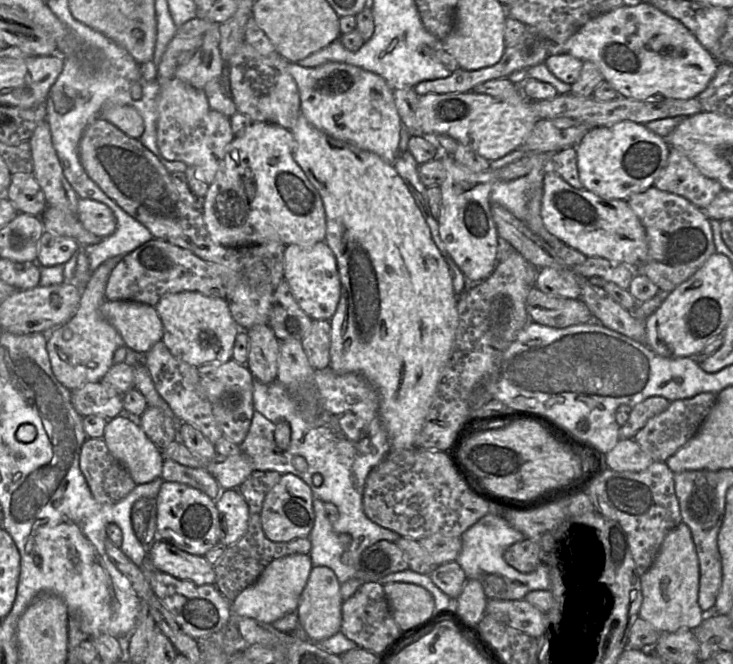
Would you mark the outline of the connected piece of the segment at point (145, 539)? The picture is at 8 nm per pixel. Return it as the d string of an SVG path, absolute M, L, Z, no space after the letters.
M141 498L132 509L132 526L138 540L149 547L157 537L157 501L154 498Z

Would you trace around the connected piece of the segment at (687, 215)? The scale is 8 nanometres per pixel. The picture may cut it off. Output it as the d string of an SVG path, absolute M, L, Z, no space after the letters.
M652 186L626 201L644 226L648 241L646 261L635 273L647 276L660 292L671 292L716 253L710 219L687 199Z

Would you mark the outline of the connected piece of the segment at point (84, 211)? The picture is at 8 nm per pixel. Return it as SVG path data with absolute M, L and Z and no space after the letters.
M80 198L76 216L85 230L101 238L113 234L116 230L113 212L108 206L98 201Z

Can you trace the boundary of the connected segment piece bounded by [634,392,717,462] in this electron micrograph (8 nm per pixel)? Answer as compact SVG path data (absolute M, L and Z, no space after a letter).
M704 392L691 398L674 400L665 411L650 418L636 433L634 440L654 461L665 462L696 434L716 399L717 394Z

